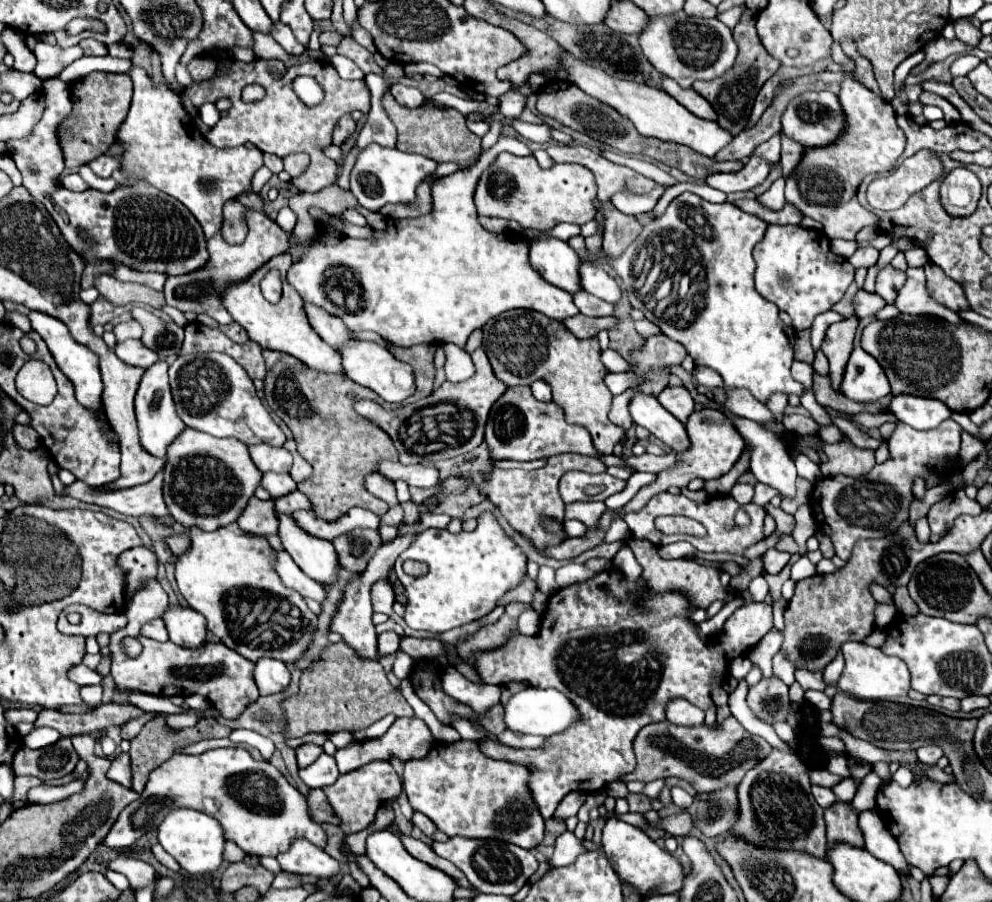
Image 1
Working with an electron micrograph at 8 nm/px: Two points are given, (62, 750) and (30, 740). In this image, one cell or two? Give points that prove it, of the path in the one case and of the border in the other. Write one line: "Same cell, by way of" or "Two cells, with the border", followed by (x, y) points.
Two cells, with the border (24, 746), (30, 747), (31, 749), (42, 749), (43, 747), (48, 747), (49, 745), (56, 743), (62, 736)

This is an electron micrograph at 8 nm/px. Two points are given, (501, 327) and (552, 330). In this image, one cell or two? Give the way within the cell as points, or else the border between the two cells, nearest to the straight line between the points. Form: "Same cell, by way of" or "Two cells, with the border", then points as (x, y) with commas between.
Same cell, by way of (525, 340)

